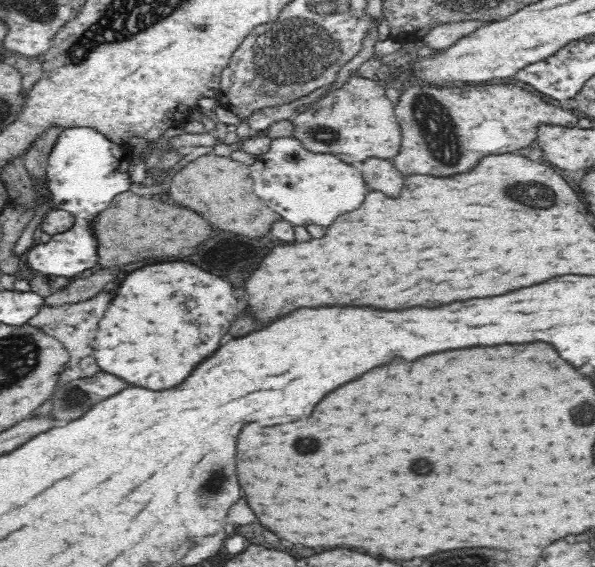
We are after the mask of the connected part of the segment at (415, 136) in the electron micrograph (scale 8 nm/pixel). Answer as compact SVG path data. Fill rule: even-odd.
M481 83L446 88L431 86L429 90L425 86L411 86L402 91L399 102L395 105L395 114L399 118L402 132L399 158L369 158L358 164L369 188L375 188L377 192L387 192L389 198L399 198L401 190L381 188L401 188L399 172L427 176L463 174L475 168L481 162L481 158L489 154L507 154L531 146L537 140L539 126L578 126L578 115L573 111L547 103L515 84ZM425 92L429 96L427 130L417 124L409 124L415 120L415 106L419 106L417 102L425 104Z

